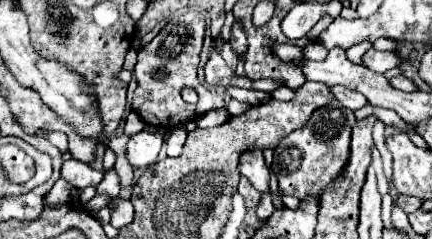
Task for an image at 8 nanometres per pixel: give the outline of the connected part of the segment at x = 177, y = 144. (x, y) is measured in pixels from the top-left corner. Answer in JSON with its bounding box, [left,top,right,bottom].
[167,129,187,157]

